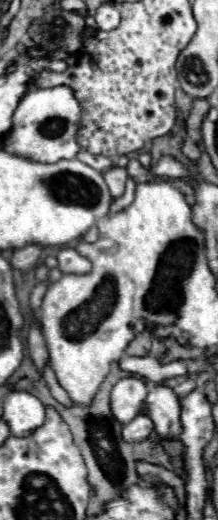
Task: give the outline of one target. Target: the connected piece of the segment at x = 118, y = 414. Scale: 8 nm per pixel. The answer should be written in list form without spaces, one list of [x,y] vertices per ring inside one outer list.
[[[126,376],[122,378],[110,394],[110,412],[112,416],[122,422],[128,424],[134,416],[138,416],[144,400],[146,400],[148,388],[146,382],[138,376]]]

